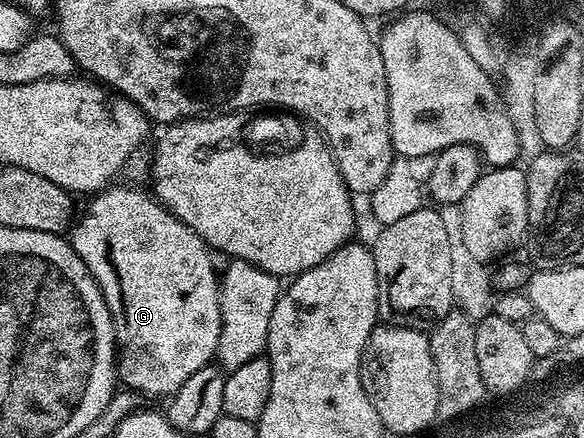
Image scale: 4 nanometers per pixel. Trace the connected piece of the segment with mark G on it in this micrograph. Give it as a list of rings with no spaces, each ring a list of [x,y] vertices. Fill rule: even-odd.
[[[109,185],[103,191],[93,194],[89,198],[92,200],[88,203],[88,212],[81,219],[79,216],[71,228],[70,242],[73,249],[78,253],[78,257],[82,257],[86,269],[90,269],[90,273],[100,287],[102,297],[110,309],[110,317],[116,334],[116,374],[119,382],[127,390],[139,393],[144,397],[145,395],[171,397],[184,384],[186,377],[190,377],[190,373],[198,373],[198,369],[209,366],[217,358],[220,333],[220,283],[218,282],[218,271],[212,268],[211,257],[213,258],[213,256],[202,241],[202,237],[198,237],[198,233],[194,233],[194,229],[190,229],[178,217],[170,214],[168,209],[161,205],[159,199],[153,197],[147,190],[144,192],[139,191],[136,187],[116,186]]]

